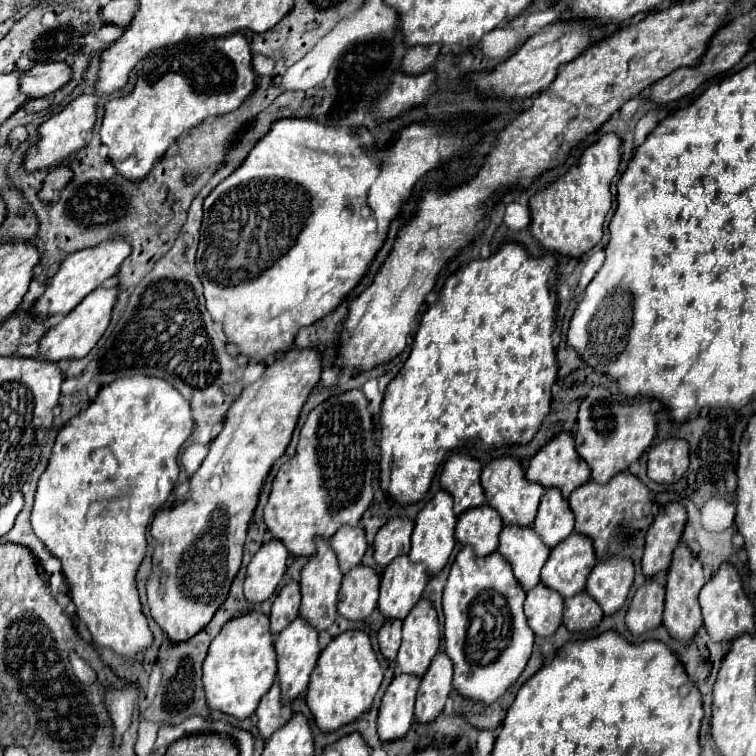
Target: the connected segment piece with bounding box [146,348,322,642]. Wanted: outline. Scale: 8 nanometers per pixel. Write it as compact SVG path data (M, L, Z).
M314 348L306 350L290 350L282 360L266 366L264 376L246 386L240 398L228 408L222 432L210 442L208 456L202 466L190 478L190 496L188 500L161 509L155 514L150 528L152 536L152 574L146 582L148 606L156 624L166 632L170 642L186 642L194 634L198 634L210 620L212 614L224 604L228 598L230 584L240 570L242 564L242 548L246 540L248 522L252 520L264 478L268 476L272 464L284 454L294 426L298 422L298 414L308 400L310 392L320 380L320 352Z

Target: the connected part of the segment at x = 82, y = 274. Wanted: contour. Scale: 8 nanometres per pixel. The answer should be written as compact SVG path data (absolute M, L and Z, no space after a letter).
M118 238L118 240L104 240L96 248L84 248L84 250L78 250L76 254L70 254L60 264L60 270L48 280L46 292L38 298L32 310L32 316L58 316L58 314L64 316L70 310L74 310L92 290L96 290L108 278L118 274L120 264L130 256L130 250L132 246L126 240Z

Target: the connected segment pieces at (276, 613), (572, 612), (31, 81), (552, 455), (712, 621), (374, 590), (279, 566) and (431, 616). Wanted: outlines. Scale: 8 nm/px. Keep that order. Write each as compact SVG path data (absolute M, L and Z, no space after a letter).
M290 582L278 592L272 604L270 632L278 636L298 616L298 608L300 608L300 586L298 582Z
M586 592L564 600L564 626L570 632L592 630L600 624L602 616L602 608L592 598L588 598Z
M48 62L36 64L22 74L20 90L30 98L40 98L54 94L72 80L72 66L68 62Z
M570 434L552 438L532 460L526 478L544 488L558 488L564 498L590 480L590 470L574 448Z
M724 564L700 592L704 628L714 642L732 642L740 634L754 634L754 610L742 590L740 576L732 564Z
M370 566L352 568L344 580L338 594L338 614L346 620L364 620L368 618L378 602L380 576Z
M280 540L264 544L248 564L244 596L248 602L264 602L278 588L288 562L288 550Z
M420 600L406 616L402 626L402 644L398 650L398 672L422 678L438 654L440 626L438 614L428 600Z

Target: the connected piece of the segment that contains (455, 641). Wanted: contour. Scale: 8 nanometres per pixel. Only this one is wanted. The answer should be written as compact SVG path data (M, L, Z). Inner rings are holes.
M464 546L458 552L450 568L450 576L442 594L442 604L446 618L444 652L454 664L452 688L462 698L474 700L482 706L490 706L504 696L504 692L518 680L518 676L526 668L534 646L534 632L526 624L526 616L522 610L524 598L526 592L516 582L512 568L498 552L490 554L488 558L478 558L470 546ZM486 590L500 594L506 600L510 614L504 616L504 626L500 630L482 630L482 634L478 636L468 636L468 628L472 622L472 604Z

